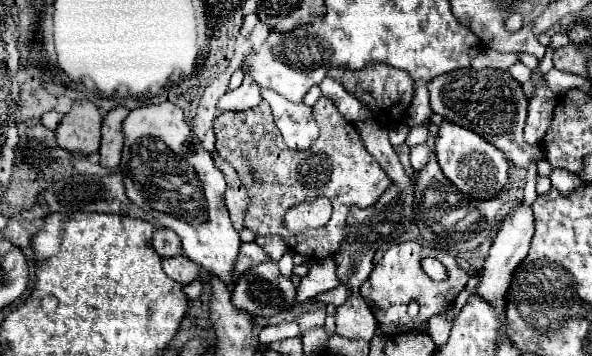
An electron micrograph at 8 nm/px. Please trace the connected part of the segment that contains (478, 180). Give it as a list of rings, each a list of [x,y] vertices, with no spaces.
[[[442,122],[438,128],[436,136],[436,156],[440,162],[442,172],[446,178],[464,194],[478,198],[478,200],[488,200],[494,198],[502,192],[502,188],[508,182],[508,160],[506,156],[492,144],[486,144],[476,132],[470,132],[468,128],[462,128],[452,122]]]

